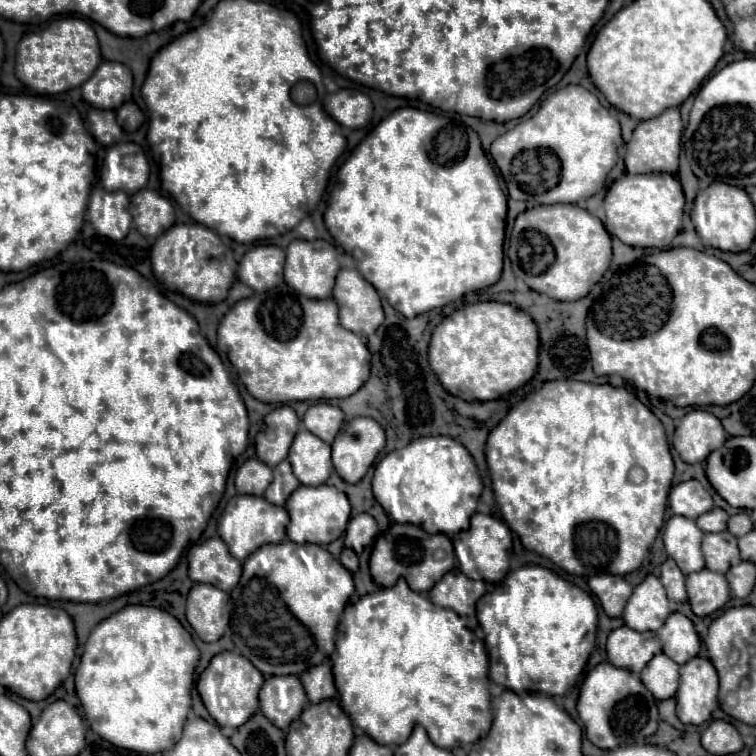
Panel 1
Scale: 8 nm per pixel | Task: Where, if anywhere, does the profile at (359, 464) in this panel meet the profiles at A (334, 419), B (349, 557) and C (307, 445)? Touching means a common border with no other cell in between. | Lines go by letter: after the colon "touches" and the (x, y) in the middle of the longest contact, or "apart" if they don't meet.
A: touches (339, 430)
B: apart
C: touches (331, 457)

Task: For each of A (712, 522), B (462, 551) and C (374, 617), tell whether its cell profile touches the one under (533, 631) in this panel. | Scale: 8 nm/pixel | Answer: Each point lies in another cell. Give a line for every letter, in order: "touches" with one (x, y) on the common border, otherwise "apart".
A: apart
B: touches (503, 579)
C: touches (487, 659)

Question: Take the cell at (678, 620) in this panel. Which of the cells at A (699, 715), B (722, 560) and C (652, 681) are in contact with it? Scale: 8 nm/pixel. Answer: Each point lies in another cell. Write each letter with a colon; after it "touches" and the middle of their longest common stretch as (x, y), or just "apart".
A: touches (689, 660)
B: apart
C: touches (670, 658)

